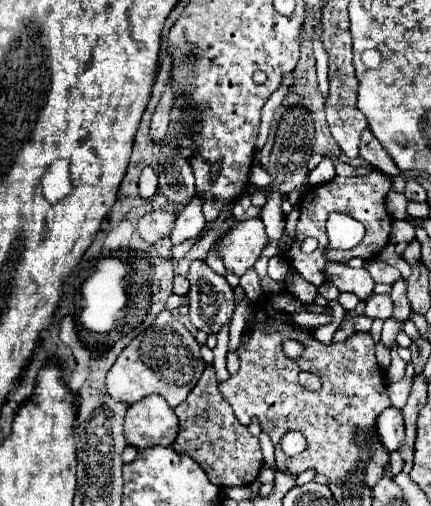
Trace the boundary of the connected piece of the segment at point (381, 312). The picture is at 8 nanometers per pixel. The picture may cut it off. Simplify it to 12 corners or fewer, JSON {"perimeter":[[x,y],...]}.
{"perimeter":[[373,294],[365,314],[387,320],[393,314],[389,294]]}

